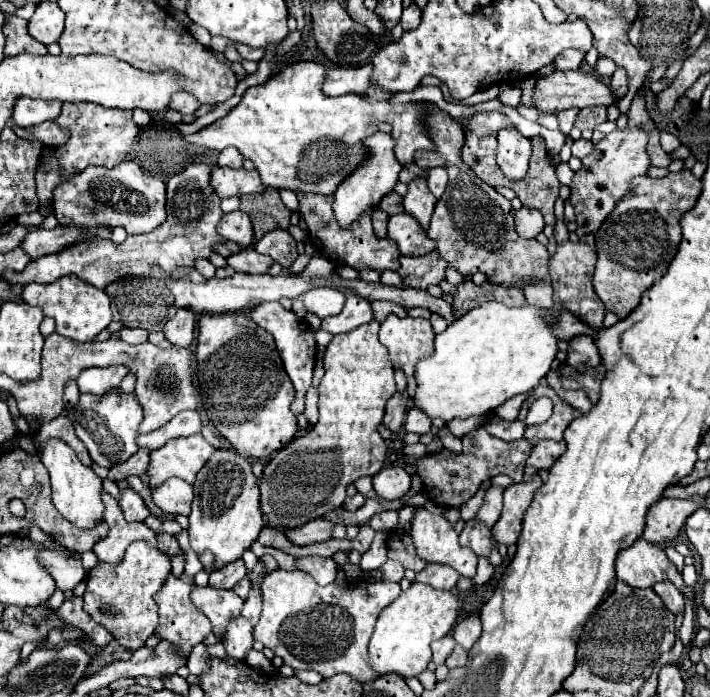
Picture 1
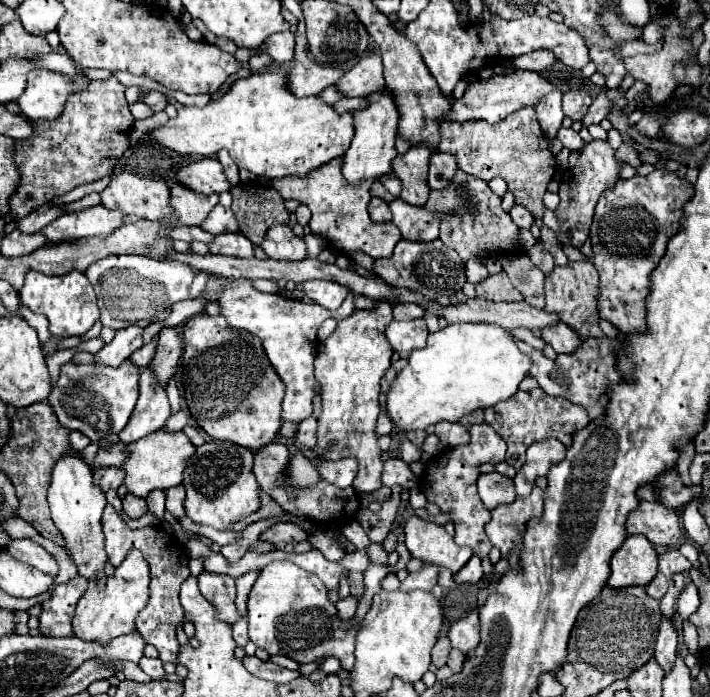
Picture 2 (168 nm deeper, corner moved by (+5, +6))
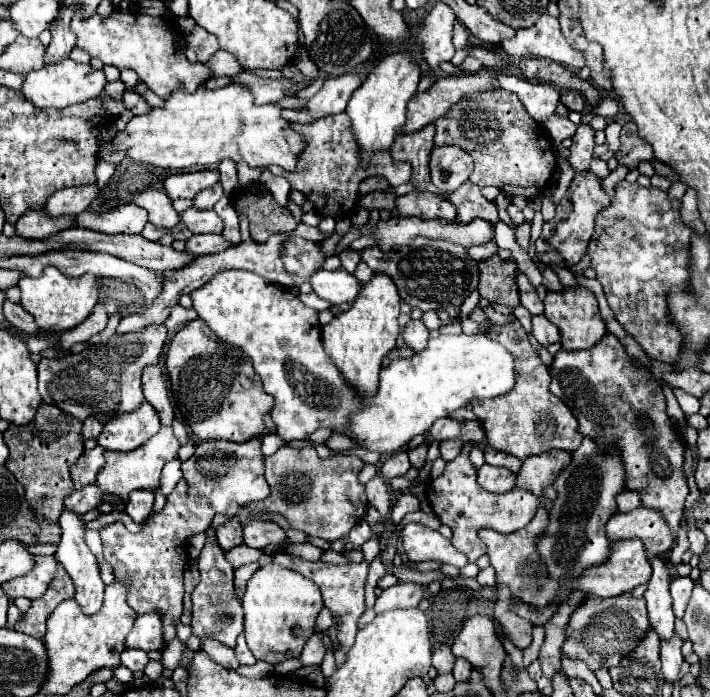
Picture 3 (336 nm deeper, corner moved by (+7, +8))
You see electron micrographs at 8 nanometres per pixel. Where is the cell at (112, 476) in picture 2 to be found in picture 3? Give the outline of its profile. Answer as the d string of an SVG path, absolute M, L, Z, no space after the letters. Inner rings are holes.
M90 483L90 485L84 485L78 491L72 491L72 495L68 499L64 499L64 505L72 507L72 511L80 511L80 515L84 515L86 511L100 507L104 495L106 493L96 483L94 485Z

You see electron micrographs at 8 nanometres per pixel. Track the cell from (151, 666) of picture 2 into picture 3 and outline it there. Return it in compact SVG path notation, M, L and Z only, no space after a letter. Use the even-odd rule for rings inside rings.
M126 649L126 651L122 653L122 665L128 667L132 673L136 673L136 671L144 671L146 663L148 663L148 655L146 655L144 651Z

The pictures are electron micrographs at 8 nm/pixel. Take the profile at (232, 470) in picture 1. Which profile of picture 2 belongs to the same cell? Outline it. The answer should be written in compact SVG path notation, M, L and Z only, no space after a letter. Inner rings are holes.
M210 441L196 447L194 457L190 457L184 469L186 515L198 525L210 525L214 529L226 531L234 519L258 511L260 485L252 473L252 461L254 455L250 449L228 441Z

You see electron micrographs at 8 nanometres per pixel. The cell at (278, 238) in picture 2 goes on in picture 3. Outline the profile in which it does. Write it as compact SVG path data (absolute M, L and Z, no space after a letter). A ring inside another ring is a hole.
M286 239L282 243L282 263L288 273L294 273L302 279L310 279L324 263L320 247L308 239Z

